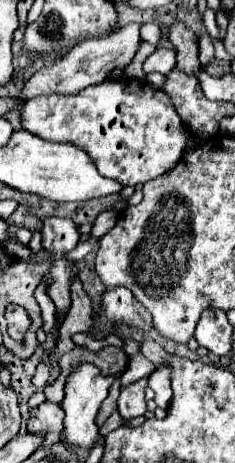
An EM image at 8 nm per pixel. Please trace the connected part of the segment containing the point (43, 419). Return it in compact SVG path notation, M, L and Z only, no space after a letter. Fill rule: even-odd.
M44 401L36 409L30 411L28 433L42 435L42 447L50 447L62 441L64 435L64 413L56 403Z

